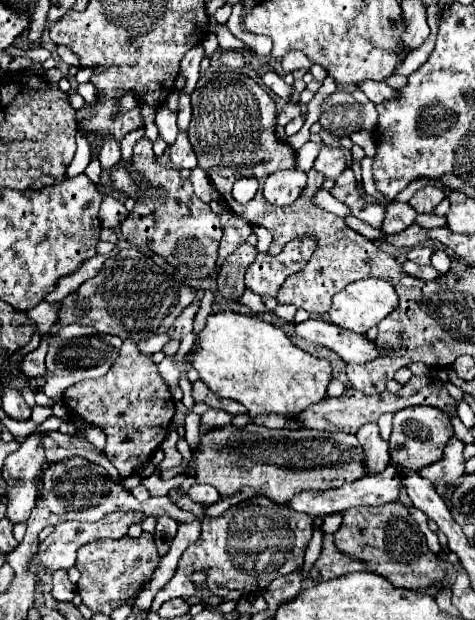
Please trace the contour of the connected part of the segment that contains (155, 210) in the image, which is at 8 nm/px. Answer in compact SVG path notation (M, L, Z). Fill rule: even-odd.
M144 137L134 147L132 167L142 175L142 181L148 183L150 189L164 189L164 199L148 195L146 201L136 203L134 209L124 219L124 223L120 225L122 237L130 245L148 247L154 253L162 255L172 267L176 267L190 281L214 275L218 243L222 239L220 217L210 209L208 203L204 203L194 195L192 183L188 179L182 179L178 169L164 167L154 161L152 143Z

